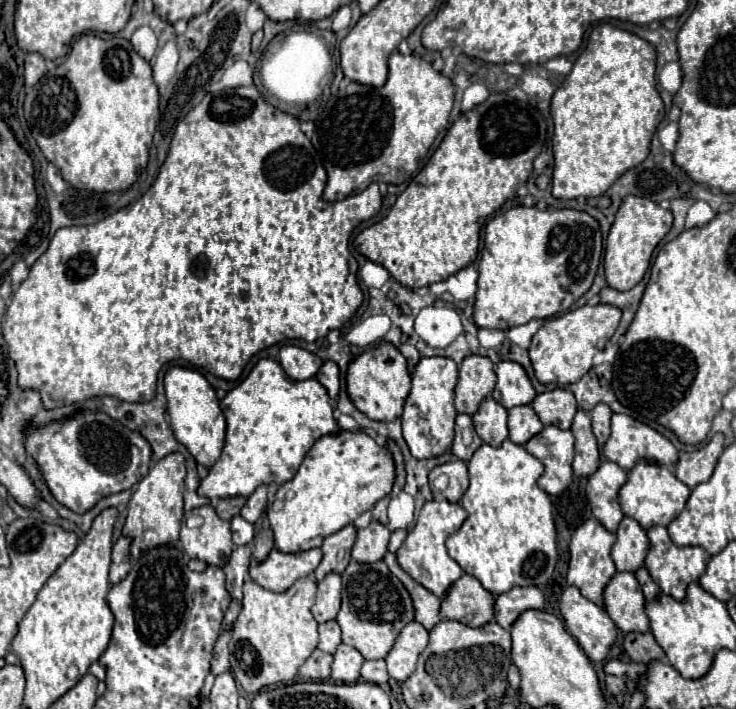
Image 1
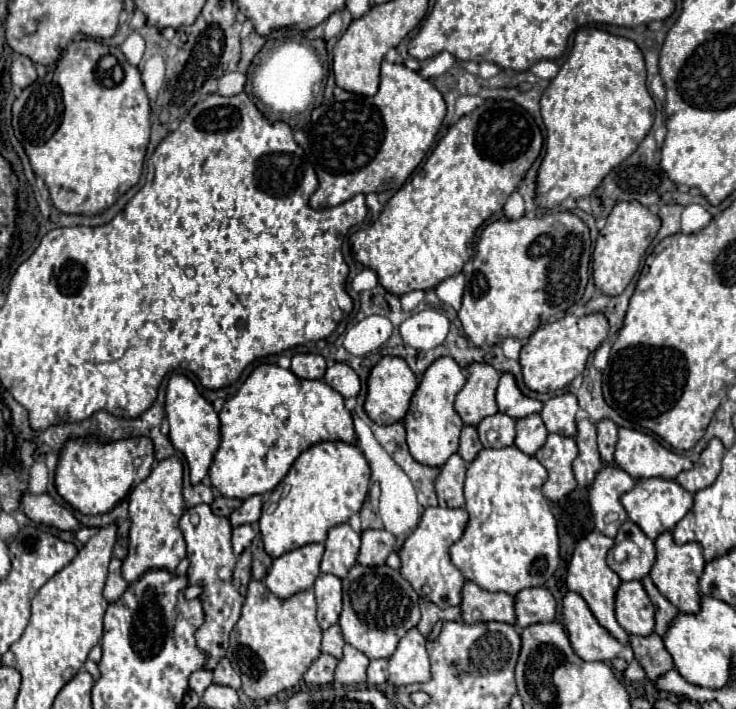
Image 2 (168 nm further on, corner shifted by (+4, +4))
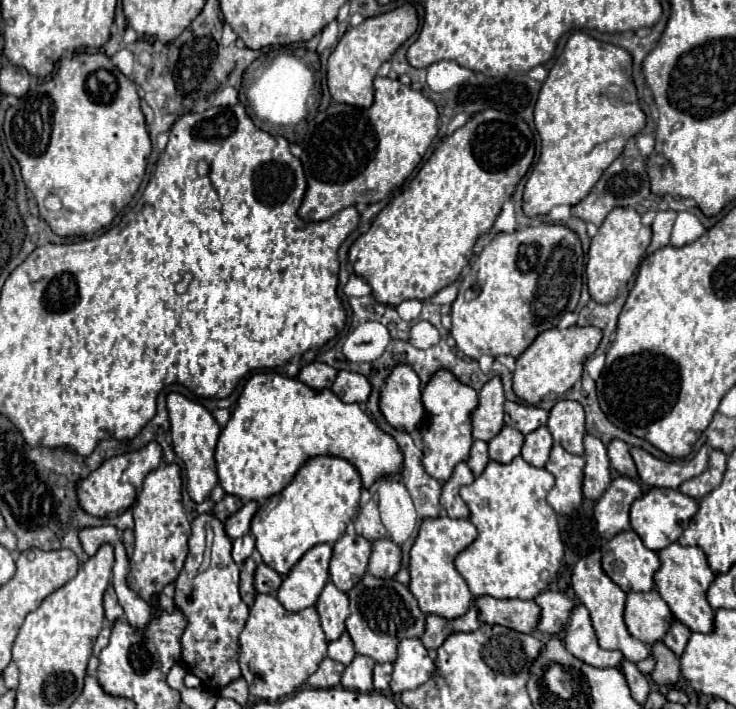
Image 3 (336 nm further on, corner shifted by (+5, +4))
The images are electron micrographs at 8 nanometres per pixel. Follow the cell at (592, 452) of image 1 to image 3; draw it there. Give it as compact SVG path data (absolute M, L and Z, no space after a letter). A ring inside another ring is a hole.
M592 435L584 437L584 497L590 501L598 501L600 495L610 487L610 459L606 453L606 445Z

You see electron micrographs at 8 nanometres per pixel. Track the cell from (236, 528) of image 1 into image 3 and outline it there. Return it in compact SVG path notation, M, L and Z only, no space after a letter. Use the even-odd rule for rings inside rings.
M244 535L234 539L234 547L232 547L232 557L236 565L242 565L254 551L254 537L252 535Z

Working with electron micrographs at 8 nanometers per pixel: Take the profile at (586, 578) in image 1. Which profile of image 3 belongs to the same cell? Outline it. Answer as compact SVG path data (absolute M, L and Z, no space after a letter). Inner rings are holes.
M600 551L590 553L588 557L582 557L572 571L572 587L576 591L576 597L582 605L588 607L590 617L592 617L592 625L596 629L596 637L598 637L598 645L602 649L618 649L622 651L626 661L638 663L642 659L646 659L650 655L650 645L634 639L624 623L624 605L626 605L626 593L618 587L612 585L612 581L608 581L608 577L604 577L604 571L600 569Z

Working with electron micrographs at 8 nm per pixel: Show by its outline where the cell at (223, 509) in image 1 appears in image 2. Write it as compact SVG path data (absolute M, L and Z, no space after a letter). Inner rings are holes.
M219 495L213 503L211 503L211 509L213 509L213 513L217 513L217 515L223 515L223 517L229 517L237 507L241 507L241 499L229 499L229 497L223 497L223 495Z

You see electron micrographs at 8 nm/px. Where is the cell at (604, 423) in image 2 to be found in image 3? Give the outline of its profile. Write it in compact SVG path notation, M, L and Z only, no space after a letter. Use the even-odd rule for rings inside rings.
M612 441L612 445L608 445L608 457L610 457L612 467L620 475L626 475L630 479L638 479L638 471L634 465L634 459L630 455L630 447L624 445L624 441Z

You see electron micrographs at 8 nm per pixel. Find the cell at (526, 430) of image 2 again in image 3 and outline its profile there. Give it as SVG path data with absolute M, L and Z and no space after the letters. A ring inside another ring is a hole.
M546 427L536 429L536 433L528 433L526 435L526 443L522 449L522 457L524 461L528 461L534 467L544 467L548 461L548 455L552 451L552 435Z

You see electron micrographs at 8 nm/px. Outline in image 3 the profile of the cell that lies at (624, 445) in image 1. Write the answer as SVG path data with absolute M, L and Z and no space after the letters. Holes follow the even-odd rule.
M702 445L696 457L678 463L666 463L662 459L652 457L650 453L644 453L642 449L630 449L630 453L636 461L640 479L650 487L678 489L684 481L698 477L708 467L708 445Z

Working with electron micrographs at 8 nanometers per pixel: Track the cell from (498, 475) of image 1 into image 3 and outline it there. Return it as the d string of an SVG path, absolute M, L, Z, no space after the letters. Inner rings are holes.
M516 457L508 465L490 461L484 473L472 485L460 491L462 499L470 507L470 521L478 529L478 539L456 557L456 569L466 579L474 597L490 595L494 599L534 599L556 579L560 561L564 557L564 545L560 539L556 511L546 503L546 495L552 487L554 477L546 469L538 469L528 465L522 457Z

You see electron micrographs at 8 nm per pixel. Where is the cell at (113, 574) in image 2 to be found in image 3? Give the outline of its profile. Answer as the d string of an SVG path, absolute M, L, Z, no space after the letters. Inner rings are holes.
M112 585L104 593L104 613L106 613L106 621L110 625L114 625L118 619L124 617L124 609L120 609L120 603L116 601L116 593L114 593Z

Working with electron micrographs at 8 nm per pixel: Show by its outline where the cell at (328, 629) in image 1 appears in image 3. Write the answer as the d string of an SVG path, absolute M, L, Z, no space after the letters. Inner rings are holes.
M344 633L340 639L336 639L328 645L328 657L334 661L340 661L342 665L352 663L352 659L356 657L356 651L354 651L354 645L352 645L352 639L348 633Z

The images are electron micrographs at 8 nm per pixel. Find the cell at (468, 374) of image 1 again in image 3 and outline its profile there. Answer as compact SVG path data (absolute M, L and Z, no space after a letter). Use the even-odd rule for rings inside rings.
M492 377L480 391L480 403L472 413L472 435L474 439L490 441L504 427L504 391L500 377Z

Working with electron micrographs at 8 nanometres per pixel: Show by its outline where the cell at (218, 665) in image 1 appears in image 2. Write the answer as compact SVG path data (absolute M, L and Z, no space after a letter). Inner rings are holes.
M223 657L223 659L217 663L217 667L213 669L213 681L219 683L219 685L229 685L229 687L233 687L233 689L239 689L239 687L241 687L239 677L235 675L229 659L225 659L225 657Z

